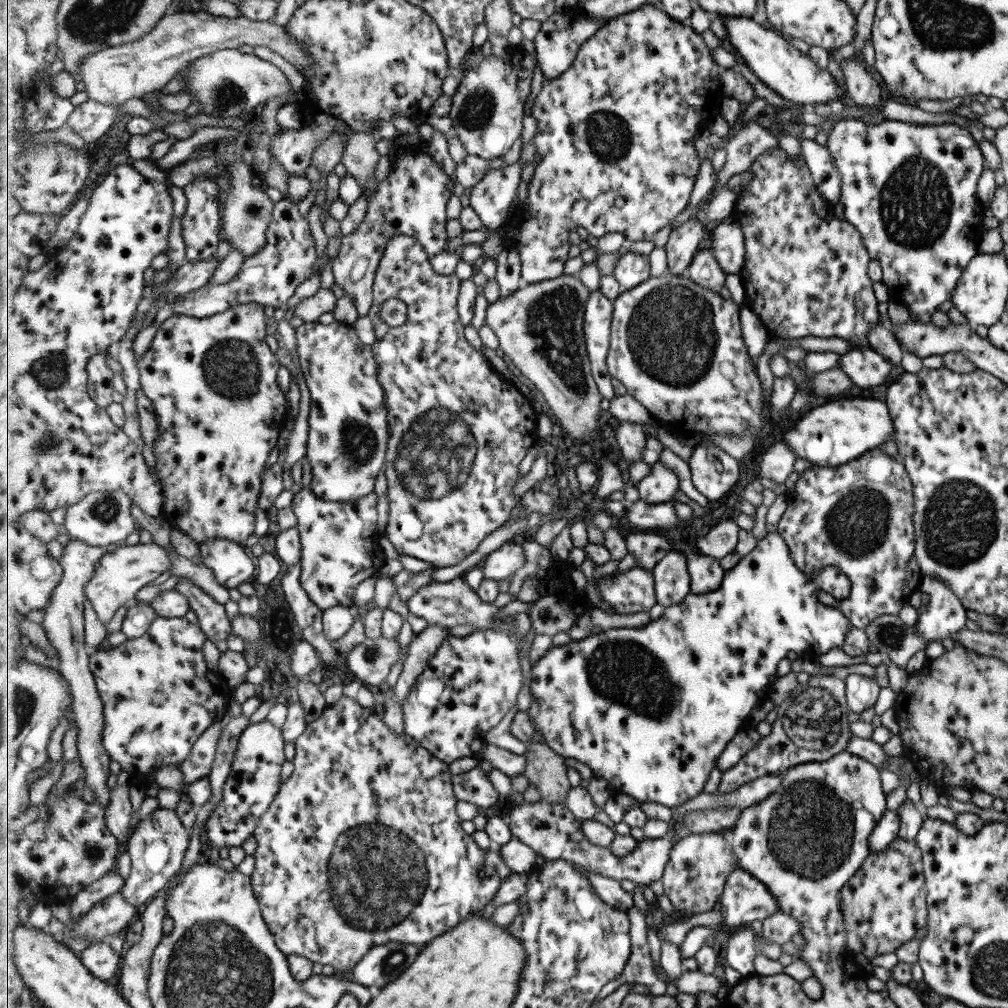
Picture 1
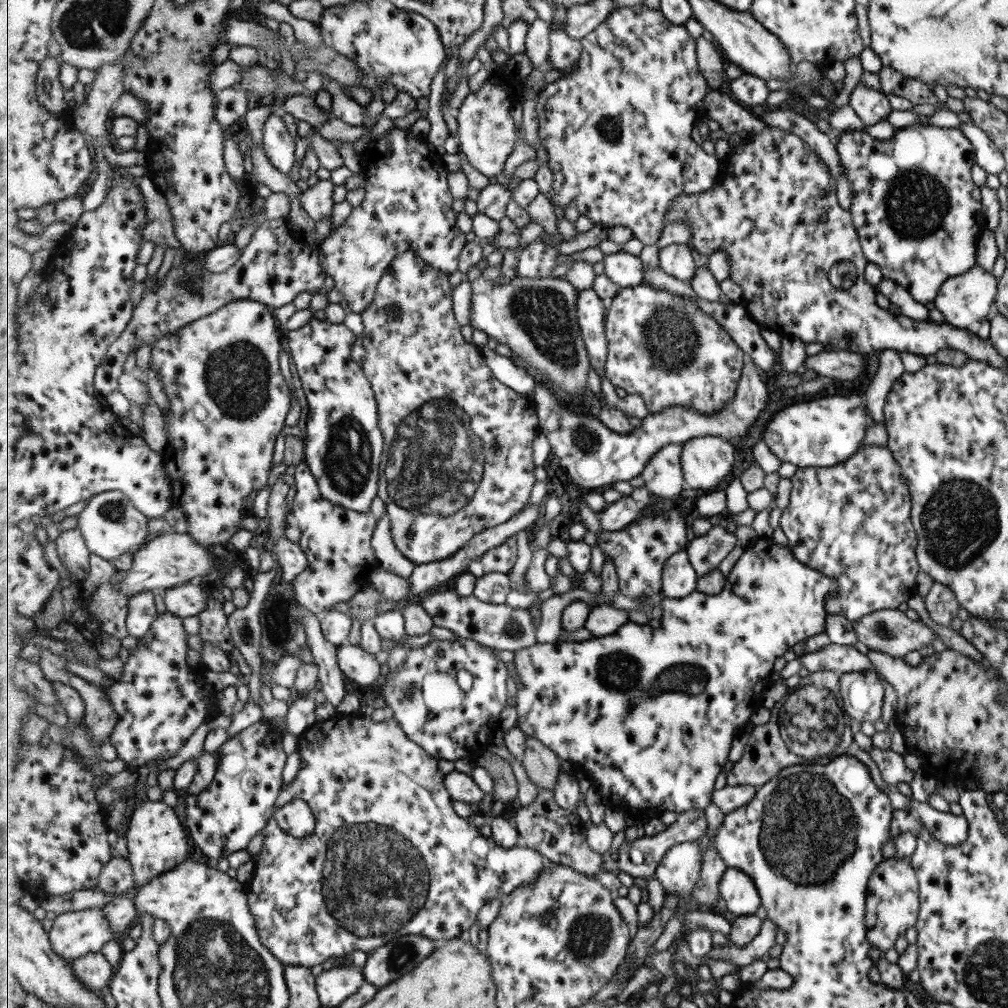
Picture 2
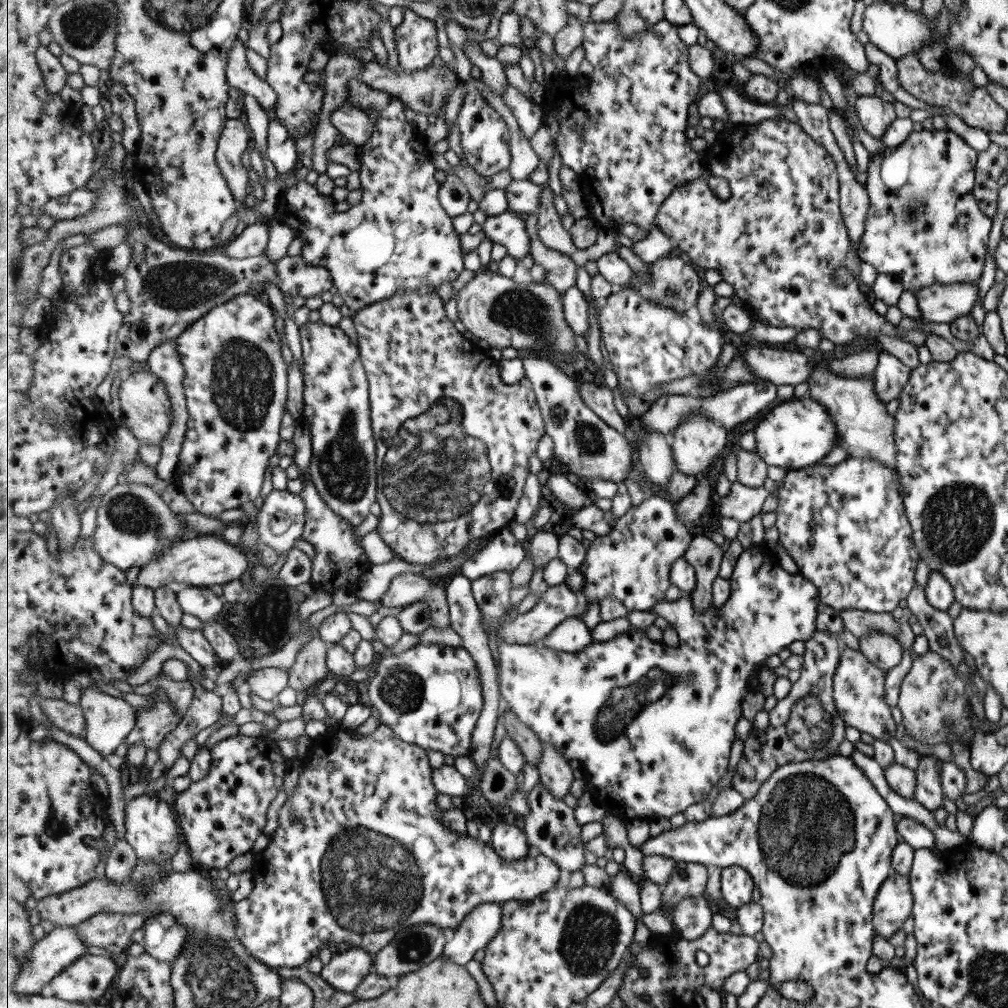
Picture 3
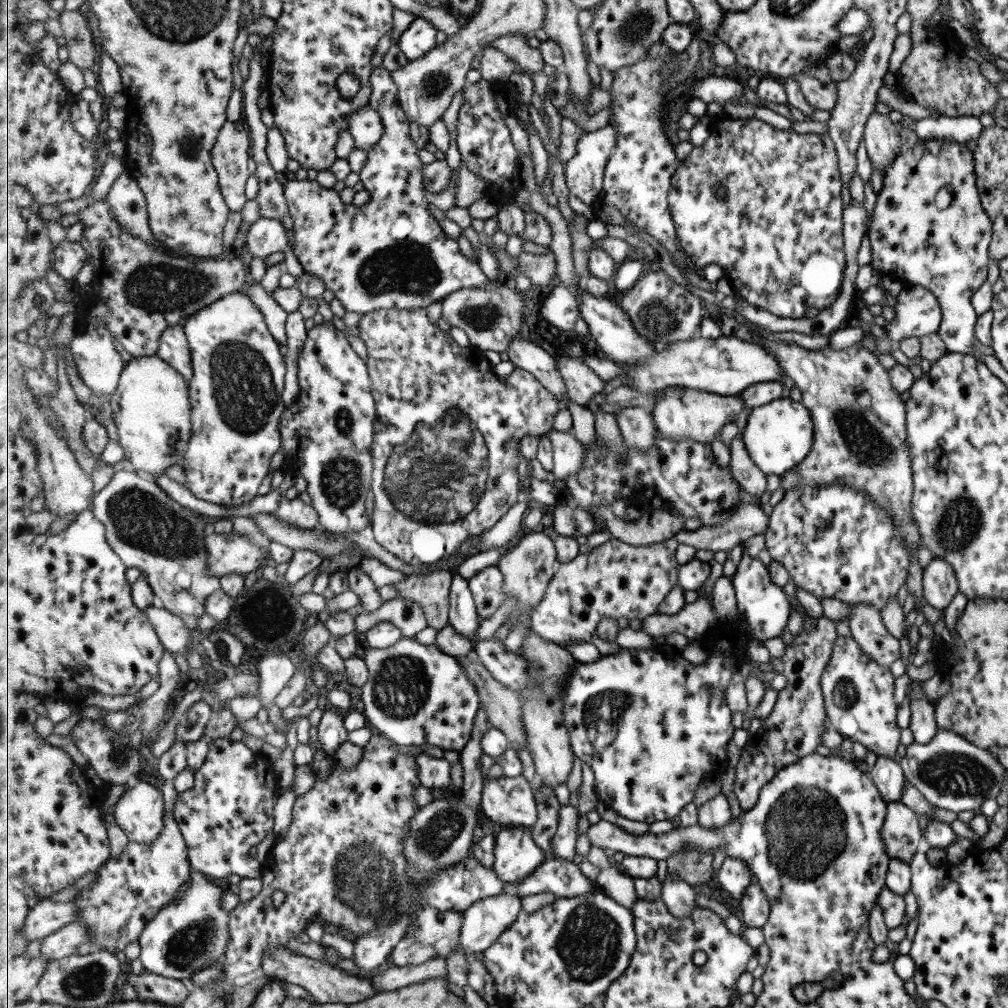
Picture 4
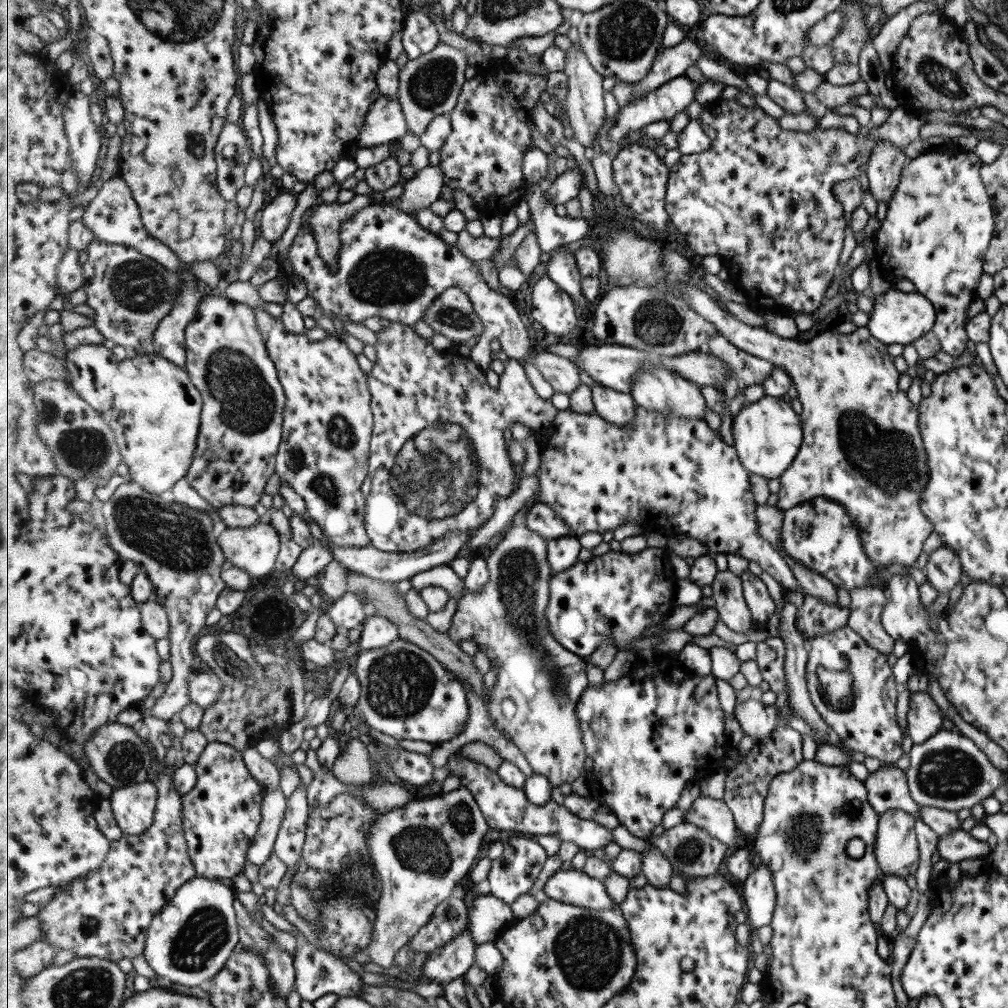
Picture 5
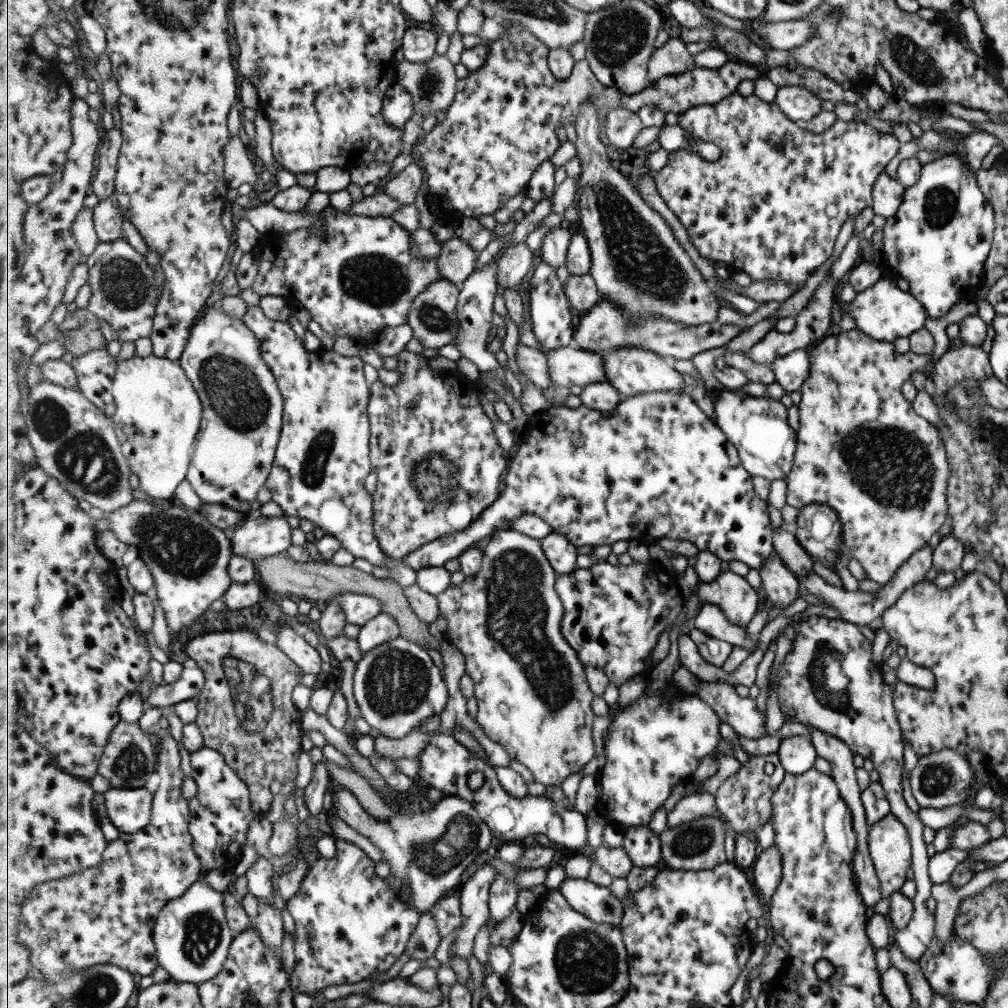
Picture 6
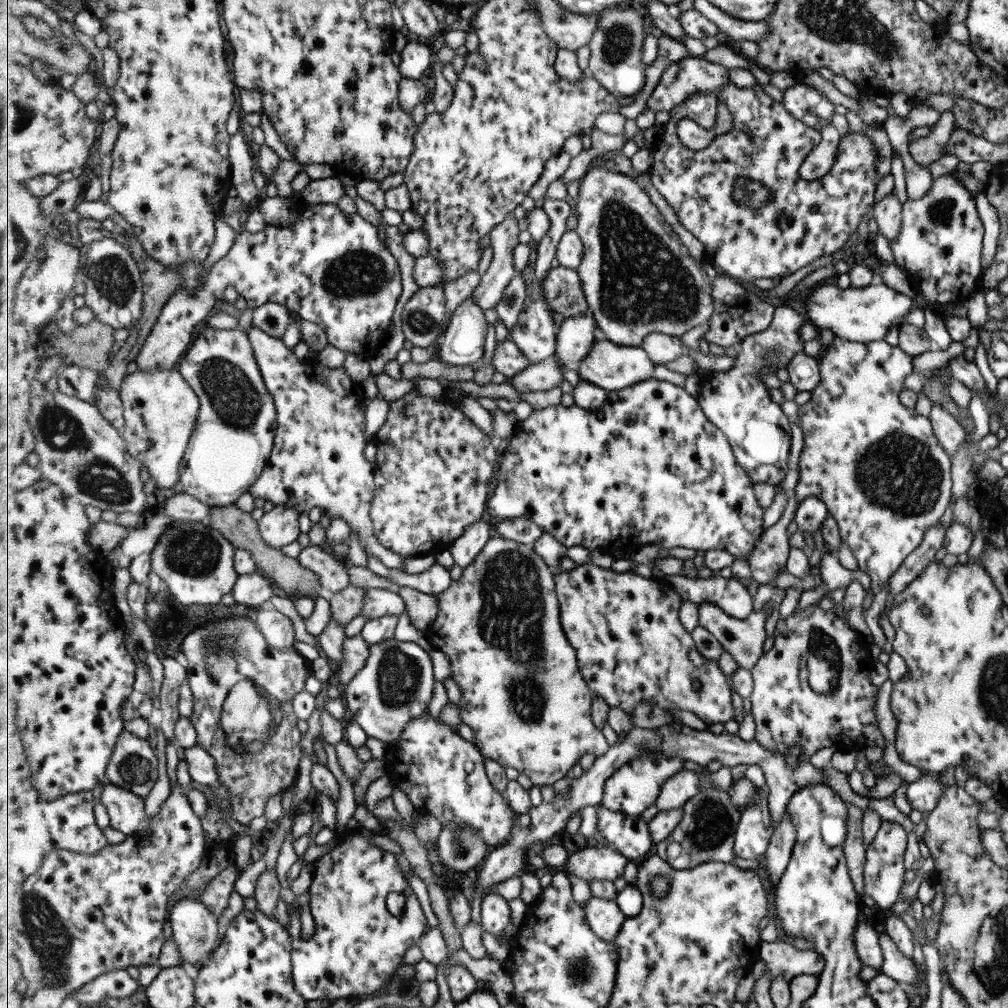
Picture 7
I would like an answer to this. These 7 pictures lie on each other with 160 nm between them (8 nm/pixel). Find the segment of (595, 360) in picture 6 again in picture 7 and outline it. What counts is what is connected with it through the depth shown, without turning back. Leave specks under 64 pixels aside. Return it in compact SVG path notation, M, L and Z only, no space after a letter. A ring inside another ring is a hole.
M556 355L539 363L531 363L525 370L512 377L512 384L518 392L537 392L537 390L551 390L561 380L563 370L567 369L558 361Z

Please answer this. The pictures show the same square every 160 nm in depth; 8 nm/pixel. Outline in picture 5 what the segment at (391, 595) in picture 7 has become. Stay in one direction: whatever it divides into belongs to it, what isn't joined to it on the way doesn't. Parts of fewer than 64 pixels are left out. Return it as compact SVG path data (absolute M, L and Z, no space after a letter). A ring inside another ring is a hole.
M350 591L334 600L328 613L337 626L348 630L363 625L367 616L364 602Z

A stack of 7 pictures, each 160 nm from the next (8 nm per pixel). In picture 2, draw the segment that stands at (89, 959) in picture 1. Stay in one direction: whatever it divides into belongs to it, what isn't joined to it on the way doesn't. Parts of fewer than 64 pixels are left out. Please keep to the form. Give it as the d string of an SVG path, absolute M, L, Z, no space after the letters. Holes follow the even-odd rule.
M91 952L75 961L71 962L75 967L76 977L84 982L91 990L103 990L105 986L109 986L109 980L113 978L115 966L109 964L109 960L101 954L101 952Z

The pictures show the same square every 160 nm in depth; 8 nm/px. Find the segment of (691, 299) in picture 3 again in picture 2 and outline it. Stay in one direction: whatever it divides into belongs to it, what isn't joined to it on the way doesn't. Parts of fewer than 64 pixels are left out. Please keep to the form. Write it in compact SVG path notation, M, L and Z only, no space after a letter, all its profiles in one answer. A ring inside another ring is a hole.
M669 244L661 249L661 269L671 276L689 281L697 274L695 266L695 254L691 244Z

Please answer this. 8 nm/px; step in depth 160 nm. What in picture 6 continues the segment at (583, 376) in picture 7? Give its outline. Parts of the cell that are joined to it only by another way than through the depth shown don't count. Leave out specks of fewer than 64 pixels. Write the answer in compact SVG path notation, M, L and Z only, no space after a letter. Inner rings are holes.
M618 347L604 354L604 365L608 382L620 393L623 399L655 391L691 392L685 386L681 373L677 372L668 358L641 347Z

